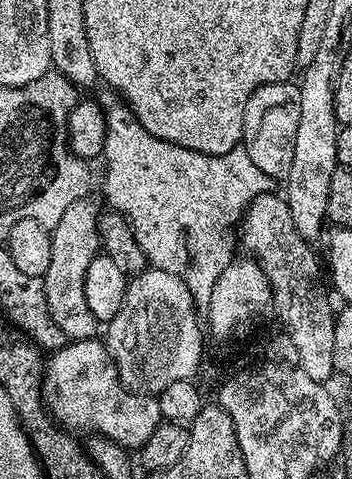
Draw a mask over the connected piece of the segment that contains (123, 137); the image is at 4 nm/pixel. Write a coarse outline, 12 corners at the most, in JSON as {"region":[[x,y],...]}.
{"region":[[118,94],[101,159],[112,212],[196,304],[271,176],[242,145],[158,139]]}

